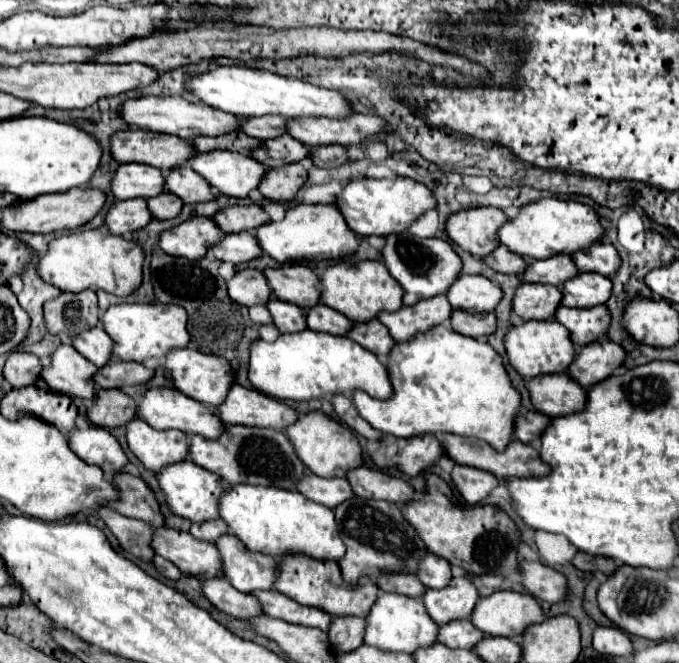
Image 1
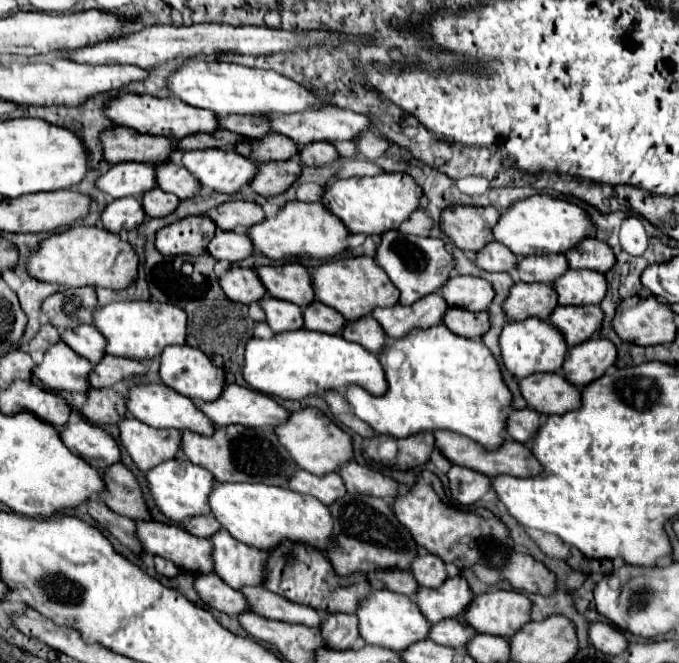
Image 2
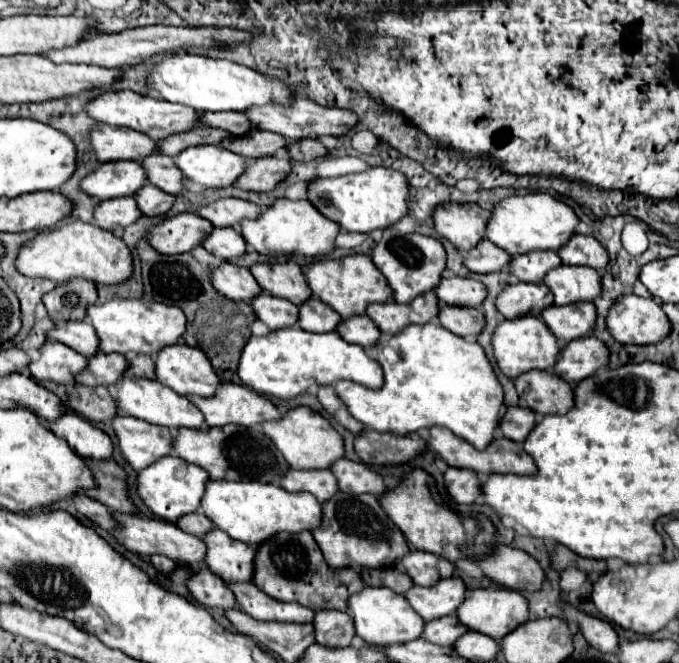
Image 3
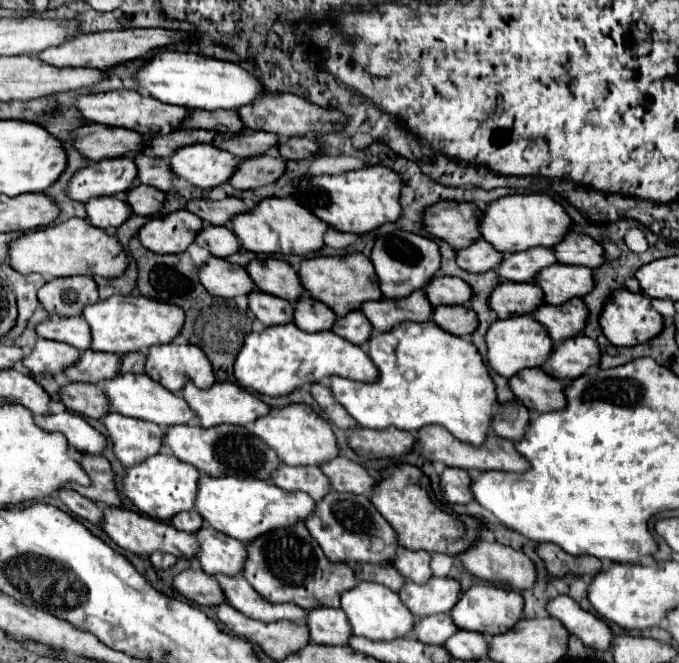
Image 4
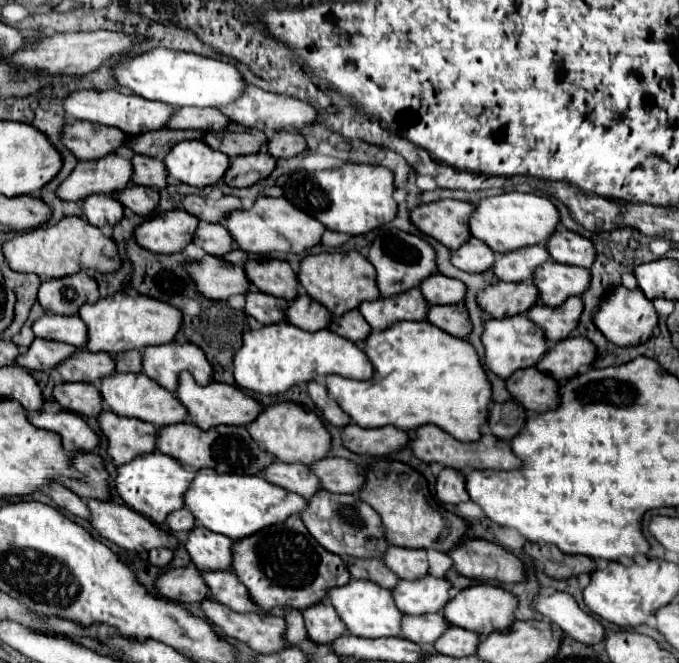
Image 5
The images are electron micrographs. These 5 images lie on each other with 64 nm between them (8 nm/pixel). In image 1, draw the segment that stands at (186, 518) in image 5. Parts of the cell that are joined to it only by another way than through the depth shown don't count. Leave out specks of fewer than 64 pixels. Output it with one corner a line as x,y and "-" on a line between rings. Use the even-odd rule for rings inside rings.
220,518
218,520
210,520
204,524
192,524
190,534
198,540
208,540
208,542
216,542
222,534
228,532
228,524
224,524

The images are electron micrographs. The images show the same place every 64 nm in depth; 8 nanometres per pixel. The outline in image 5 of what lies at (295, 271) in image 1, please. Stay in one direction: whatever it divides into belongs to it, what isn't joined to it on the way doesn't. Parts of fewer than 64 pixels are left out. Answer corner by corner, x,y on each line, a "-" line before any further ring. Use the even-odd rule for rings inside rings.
264,258
264,260
248,260
244,264
244,270
250,278
250,282
266,294
284,298
292,302
298,296
298,280
294,270
288,262
276,260
276,258

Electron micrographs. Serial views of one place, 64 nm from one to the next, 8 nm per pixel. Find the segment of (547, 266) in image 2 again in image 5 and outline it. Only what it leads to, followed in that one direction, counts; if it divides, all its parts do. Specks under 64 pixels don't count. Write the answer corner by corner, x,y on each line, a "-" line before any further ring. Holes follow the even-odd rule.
536,244
508,254
498,254
492,270
504,282
524,282
530,280
532,272
548,260
548,250
542,244

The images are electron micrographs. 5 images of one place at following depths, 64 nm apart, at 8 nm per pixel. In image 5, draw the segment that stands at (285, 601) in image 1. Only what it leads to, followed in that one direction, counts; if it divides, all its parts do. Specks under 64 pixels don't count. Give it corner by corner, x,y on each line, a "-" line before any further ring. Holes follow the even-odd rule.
208,572
204,574
206,584
212,590
214,600
228,604
236,612
256,612
258,616
286,616
292,608
290,606
280,606
272,610
260,608
252,596
248,596
248,588
240,582
240,578
232,572

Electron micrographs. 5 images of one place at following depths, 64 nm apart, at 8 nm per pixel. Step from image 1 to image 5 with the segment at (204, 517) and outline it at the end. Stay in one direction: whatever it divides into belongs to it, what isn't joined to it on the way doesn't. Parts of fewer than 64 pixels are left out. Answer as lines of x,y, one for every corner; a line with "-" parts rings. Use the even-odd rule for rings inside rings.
154,450
148,454
140,454
132,462
118,468
116,490
130,508
144,514
146,518
150,518
156,524
164,524
164,520
168,518
170,512
186,506
186,492
192,486
194,474
196,474
194,470
190,470
190,468
182,466
180,462
172,460
170,456
164,456

